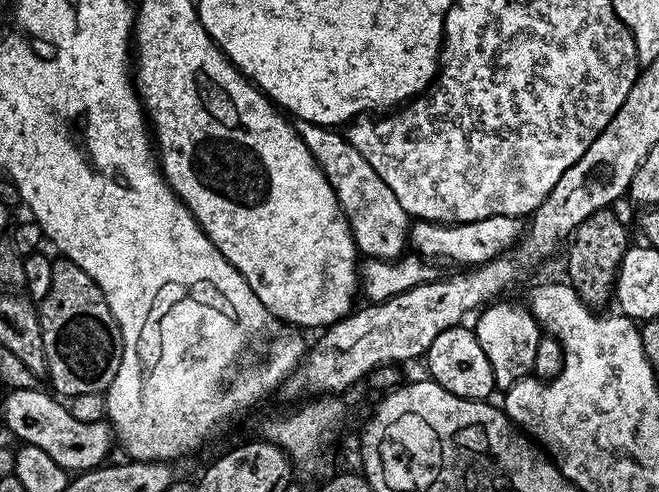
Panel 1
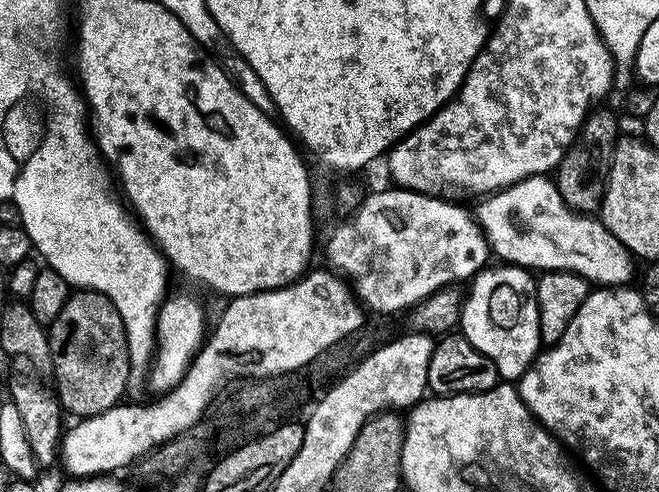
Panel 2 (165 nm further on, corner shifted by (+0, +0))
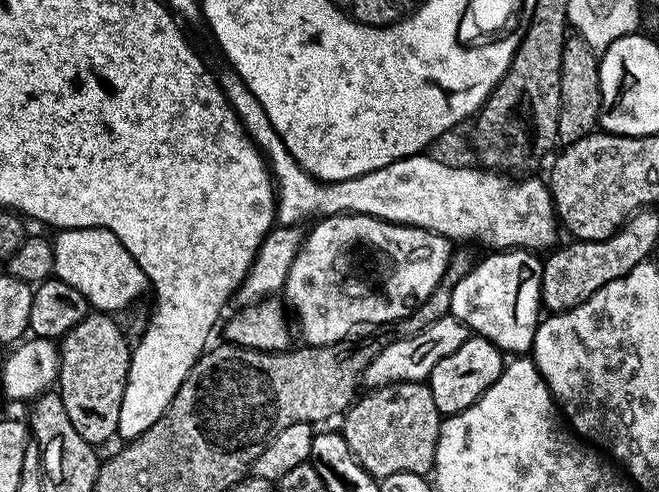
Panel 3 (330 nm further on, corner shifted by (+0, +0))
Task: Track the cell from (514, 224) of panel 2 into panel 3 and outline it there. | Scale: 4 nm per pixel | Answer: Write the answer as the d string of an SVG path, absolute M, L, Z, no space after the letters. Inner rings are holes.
M225 70L224 73L219 73L218 79L220 81L220 89L224 91L224 97L228 100L228 105L236 111L238 118L240 119L240 125L243 126L244 131L247 132L248 137L255 142L256 147L260 149L264 154L264 159L267 160L269 169L272 173L272 179L274 181L274 187L276 190L276 220L284 226L300 226L307 222L315 221L317 218L323 218L325 216L339 216L341 214L355 214L357 216L373 216L379 220L385 220L391 224L409 224L415 228L425 228L431 232L437 232L438 235L446 237L453 242L459 242L459 240L481 240L484 244L489 244L489 249L492 250L548 250L557 243L556 240L556 228L558 232L558 221L556 218L556 207L552 204L552 191L547 186L547 183L543 179L540 180L524 180L528 178L516 178L511 184L509 177L505 173L499 170L485 170L483 167L475 166L476 168L468 168L469 166L461 166L453 164L447 159L435 160L434 157L428 156L429 154L421 154L418 156L411 156L410 158L402 158L398 162L390 162L390 166L382 166L378 170L374 170L370 174L362 174L361 176L355 176L349 180L339 180L338 182L325 182L323 180L316 179L315 176L310 175L300 163L290 154L290 150L286 150L286 146L282 142L282 138L274 130L274 126L270 122L270 118L266 118L266 110L262 110L262 106L258 102L258 98L254 98L254 94L246 86L246 82L238 73Z

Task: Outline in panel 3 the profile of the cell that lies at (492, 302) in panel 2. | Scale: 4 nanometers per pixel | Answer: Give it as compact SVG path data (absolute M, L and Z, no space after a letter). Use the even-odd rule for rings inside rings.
M496 250L484 261L473 263L470 271L454 286L451 315L462 321L477 336L484 336L505 354L524 354L531 349L536 326L542 319L540 283L544 260L532 250Z

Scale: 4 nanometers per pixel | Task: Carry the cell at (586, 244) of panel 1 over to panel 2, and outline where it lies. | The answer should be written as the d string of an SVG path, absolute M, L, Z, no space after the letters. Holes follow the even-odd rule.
M604 106L597 107L584 119L584 125L580 127L575 142L569 146L562 162L554 169L554 179L562 198L577 212L592 214L599 209L600 199L604 196L604 181L608 168L612 165L612 152L616 149L617 139L615 114L607 112Z

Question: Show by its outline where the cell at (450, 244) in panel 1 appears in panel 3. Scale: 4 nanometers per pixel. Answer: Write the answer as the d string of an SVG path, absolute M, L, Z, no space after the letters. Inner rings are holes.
M325 216L307 229L304 244L296 252L294 266L290 266L282 296L294 316L296 311L300 319L300 332L304 335L305 345L338 344L347 341L352 328L359 324L391 325L410 315L417 303L427 300L428 295L440 284L452 261L453 251L453 241L425 228L391 224L373 216Z

